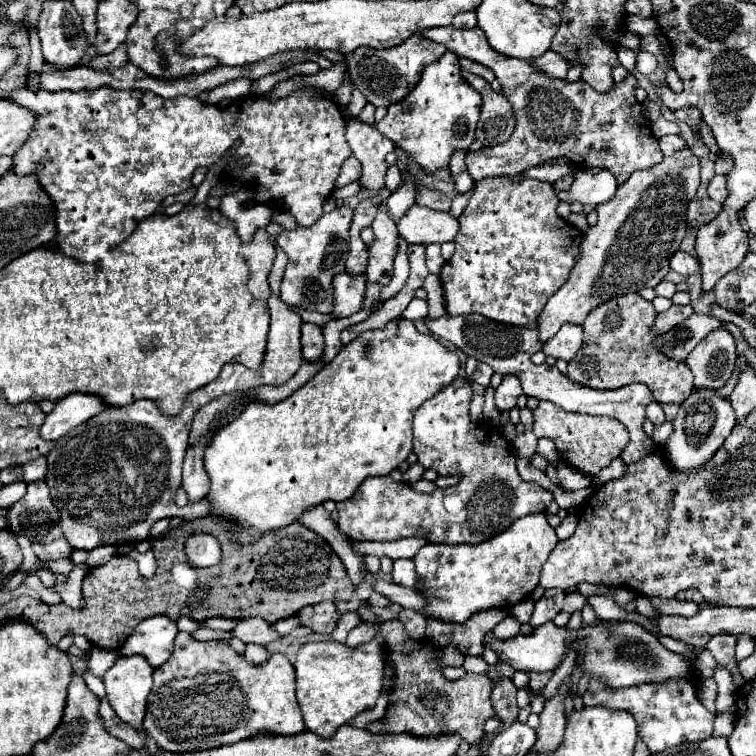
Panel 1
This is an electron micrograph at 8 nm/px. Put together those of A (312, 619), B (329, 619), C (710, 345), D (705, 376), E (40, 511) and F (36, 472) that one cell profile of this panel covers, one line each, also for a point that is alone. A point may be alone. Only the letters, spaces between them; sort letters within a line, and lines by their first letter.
A B
C D
E
F

